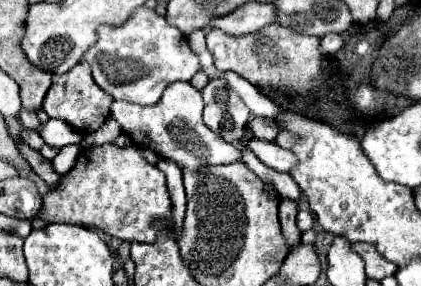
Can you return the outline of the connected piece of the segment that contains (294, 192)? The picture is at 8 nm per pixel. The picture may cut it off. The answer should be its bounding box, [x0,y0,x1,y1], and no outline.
[242,148,300,202]

